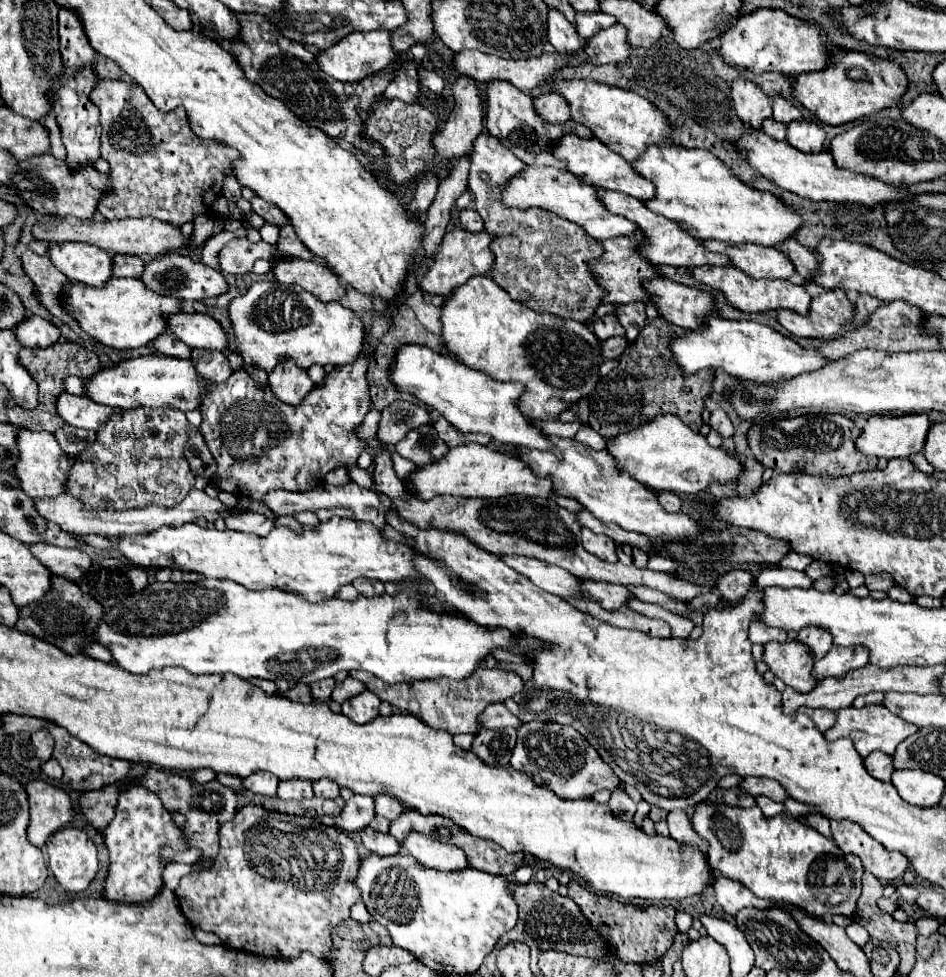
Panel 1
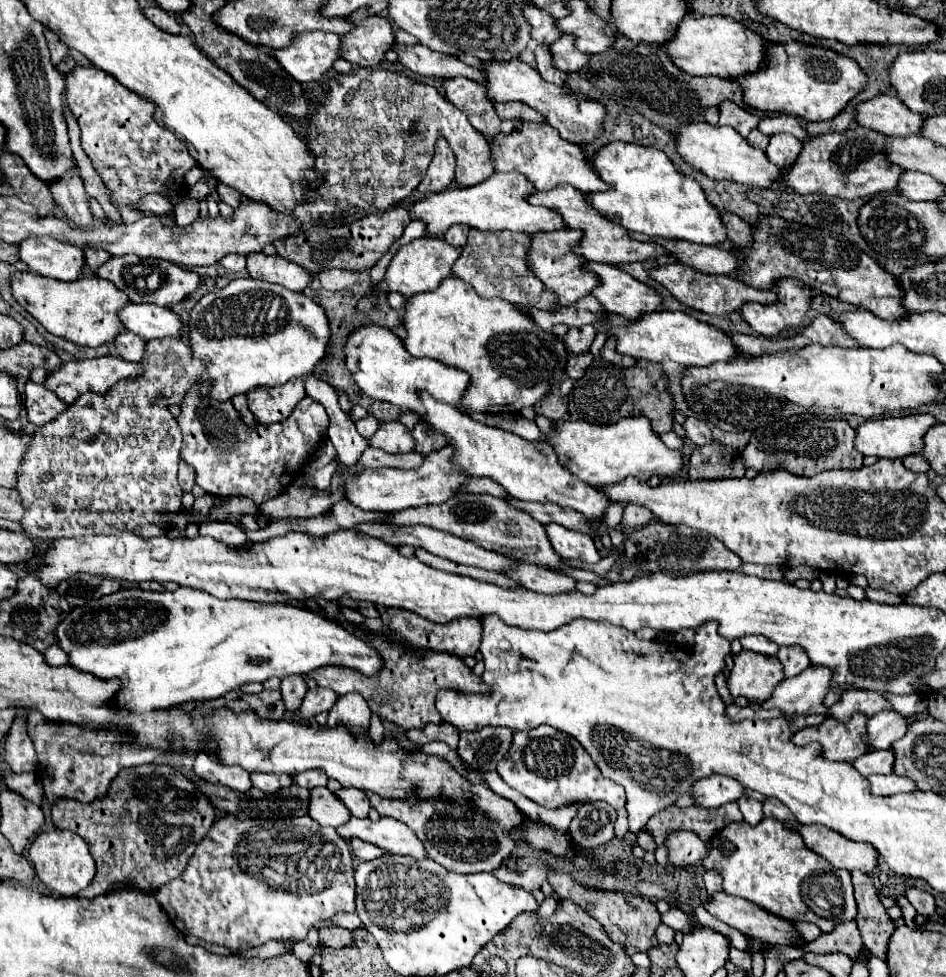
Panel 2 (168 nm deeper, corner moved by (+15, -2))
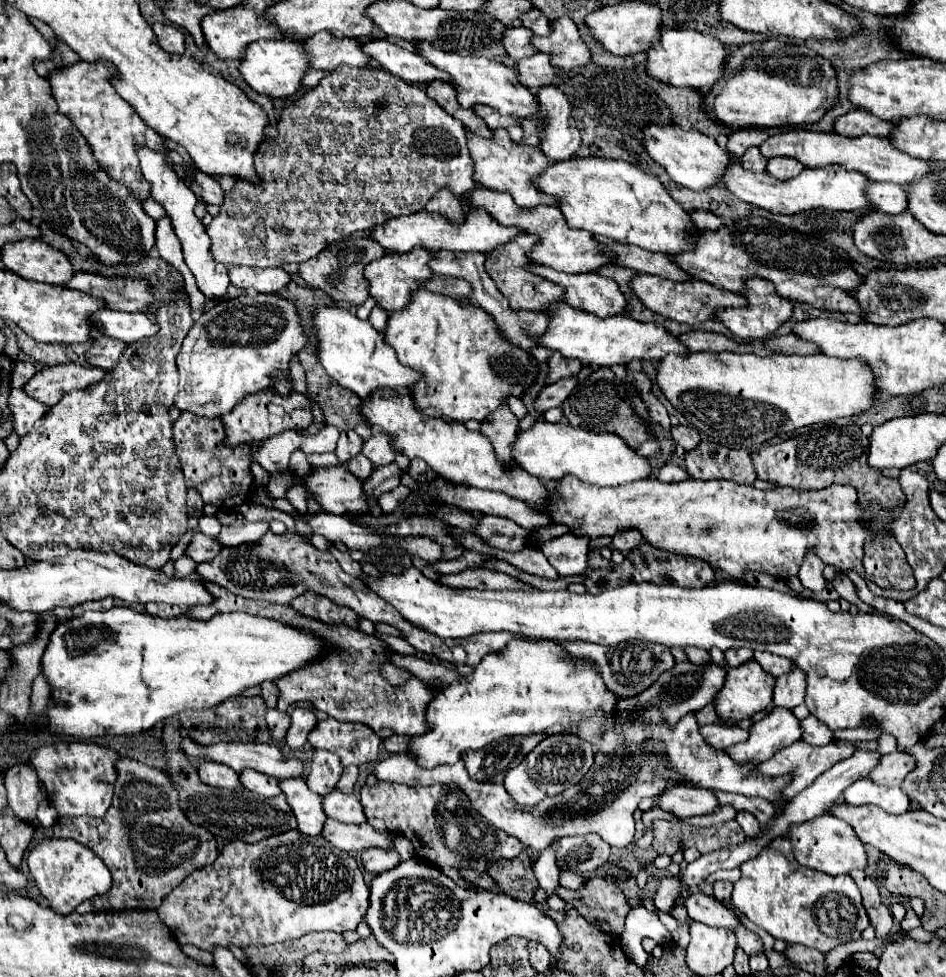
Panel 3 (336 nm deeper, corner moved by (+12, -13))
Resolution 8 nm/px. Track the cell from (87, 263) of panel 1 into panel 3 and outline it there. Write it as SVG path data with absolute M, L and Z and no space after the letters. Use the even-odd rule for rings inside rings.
M21 239L5 245L1 259L19 277L49 285L65 285L75 275L69 257L39 239Z

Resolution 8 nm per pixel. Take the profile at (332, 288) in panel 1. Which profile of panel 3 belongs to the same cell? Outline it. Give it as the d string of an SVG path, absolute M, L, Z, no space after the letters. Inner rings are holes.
M229 267L229 279L239 289L253 289L257 293L277 293L291 281L283 269L259 267Z

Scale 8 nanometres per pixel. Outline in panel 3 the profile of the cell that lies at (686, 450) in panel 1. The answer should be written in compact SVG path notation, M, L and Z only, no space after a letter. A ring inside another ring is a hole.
M537 421L529 431L519 431L511 457L527 473L537 475L543 481L561 481L565 475L575 475L589 485L617 487L621 483L647 479L651 475L651 459L627 447L619 435L593 433L547 421Z

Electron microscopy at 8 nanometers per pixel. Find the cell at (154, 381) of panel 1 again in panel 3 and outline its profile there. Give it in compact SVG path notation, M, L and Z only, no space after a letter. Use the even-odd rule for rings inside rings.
M53 365L39 371L23 389L33 399L53 407L61 401L61 397L69 391L79 391L89 385L99 383L107 375L105 369L93 365Z

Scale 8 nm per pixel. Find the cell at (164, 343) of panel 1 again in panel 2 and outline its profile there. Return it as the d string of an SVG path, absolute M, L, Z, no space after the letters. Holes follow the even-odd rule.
M120 332L120 336L116 336L112 344L114 344L116 354L128 362L140 362L144 358L146 340L132 332Z

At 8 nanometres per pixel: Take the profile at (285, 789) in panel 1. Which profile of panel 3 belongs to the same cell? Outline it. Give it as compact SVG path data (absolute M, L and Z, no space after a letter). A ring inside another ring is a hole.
M251 769L241 771L241 781L243 781L245 789L259 793L263 797L275 797L275 795L281 793L279 779L271 777L271 775L263 775L259 771L251 771Z

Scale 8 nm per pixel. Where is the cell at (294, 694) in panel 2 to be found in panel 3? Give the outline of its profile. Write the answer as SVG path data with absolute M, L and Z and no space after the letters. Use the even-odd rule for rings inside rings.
M269 709L267 713L267 725L271 727L271 733L277 741L281 741L287 733L287 727L289 727L291 719L289 719L289 713L287 711L279 711L279 709Z

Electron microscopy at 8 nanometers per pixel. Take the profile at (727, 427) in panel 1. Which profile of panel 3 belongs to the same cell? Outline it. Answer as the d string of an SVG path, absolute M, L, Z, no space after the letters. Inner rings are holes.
M685 425L673 427L673 429L671 429L671 435L673 435L675 443L677 443L679 447L683 447L685 451L693 451L693 449L701 443L701 435L699 435L695 429L685 427Z

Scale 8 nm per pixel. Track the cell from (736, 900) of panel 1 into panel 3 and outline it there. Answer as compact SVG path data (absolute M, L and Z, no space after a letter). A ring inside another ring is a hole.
M715 881L713 883L713 889L715 889L715 899L719 901L729 901L731 899L731 891L733 891L733 883L727 883L727 881Z

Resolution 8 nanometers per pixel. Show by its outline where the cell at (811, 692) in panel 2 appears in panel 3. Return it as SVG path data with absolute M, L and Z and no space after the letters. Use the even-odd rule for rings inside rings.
M773 707L765 719L757 721L751 727L751 735L747 743L737 743L731 749L725 749L735 761L757 761L763 763L771 759L779 749L795 743L801 739L803 729L799 719L793 715L791 709Z

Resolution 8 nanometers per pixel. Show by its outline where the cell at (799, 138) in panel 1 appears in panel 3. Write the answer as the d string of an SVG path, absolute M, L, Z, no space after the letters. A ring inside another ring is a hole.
M773 157L767 163L767 173L775 179L781 179L781 181L793 179L801 171L803 171L803 163L799 163L797 159L791 159L791 157Z

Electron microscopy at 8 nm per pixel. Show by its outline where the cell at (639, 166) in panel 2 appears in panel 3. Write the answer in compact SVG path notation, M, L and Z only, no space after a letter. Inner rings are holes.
M573 157L557 161L543 171L537 177L537 185L547 195L557 197L557 205L571 229L585 229L597 237L609 237L667 255L685 253L695 247L697 239L693 237L699 235L699 229L694 227L688 212L669 195L659 179L647 175L635 163L603 157Z

